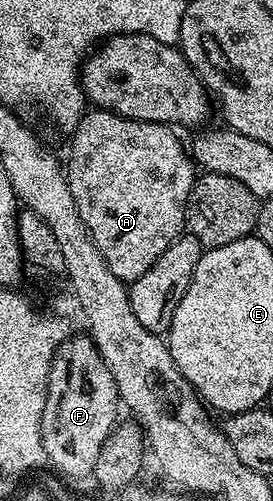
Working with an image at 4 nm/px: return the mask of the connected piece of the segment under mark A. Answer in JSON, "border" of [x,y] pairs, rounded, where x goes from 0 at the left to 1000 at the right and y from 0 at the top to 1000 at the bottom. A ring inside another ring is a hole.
{"border":[[[322,220],[260,265],[264,305],[242,317],[242,341],[256,387],[271,387],[271,411],[286,411],[300,443],[315,443],[344,483],[359,483],[388,531],[458,563],[520,555],[520,547],[593,515],[608,491],[634,487],[681,455],[689,397],[718,369],[725,343],[692,297],[678,289],[670,295],[630,263],[641,261],[608,248],[480,240],[377,220]]]}

